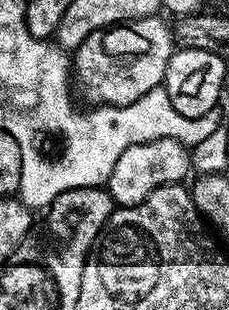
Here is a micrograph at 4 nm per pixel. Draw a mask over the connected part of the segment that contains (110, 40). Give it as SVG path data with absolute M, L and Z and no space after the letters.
M140 20L123 22L117 26L107 26L105 30L90 32L86 40L74 51L72 70L80 90L96 106L125 106L150 92L163 83L166 68L174 49L172 26L164 21L161 26L140 26Z

